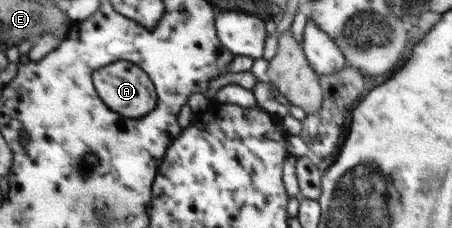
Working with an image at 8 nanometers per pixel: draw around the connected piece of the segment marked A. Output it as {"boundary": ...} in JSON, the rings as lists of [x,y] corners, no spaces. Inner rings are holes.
{"boundary":[[[115,61],[102,66],[92,74],[92,81],[99,98],[113,111],[127,118],[141,118],[156,106],[158,96],[148,74],[131,61]]]}

